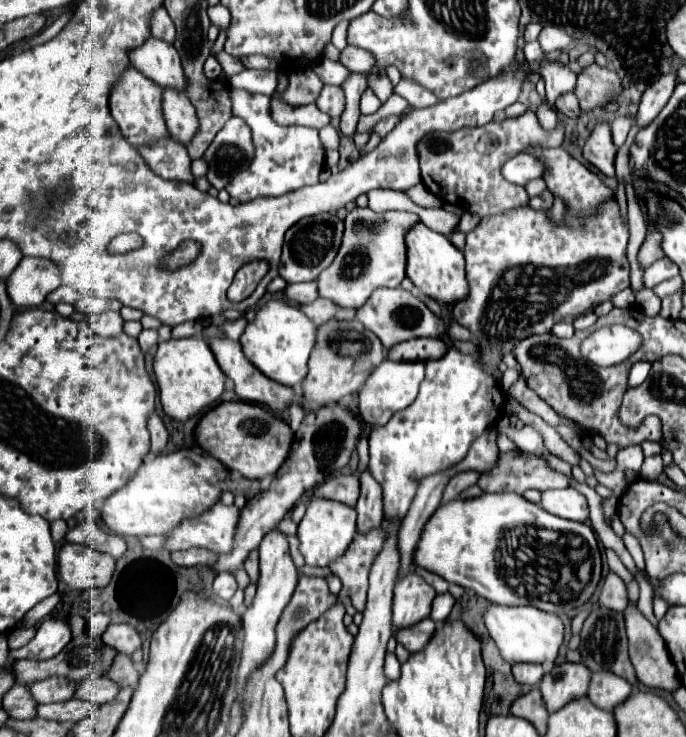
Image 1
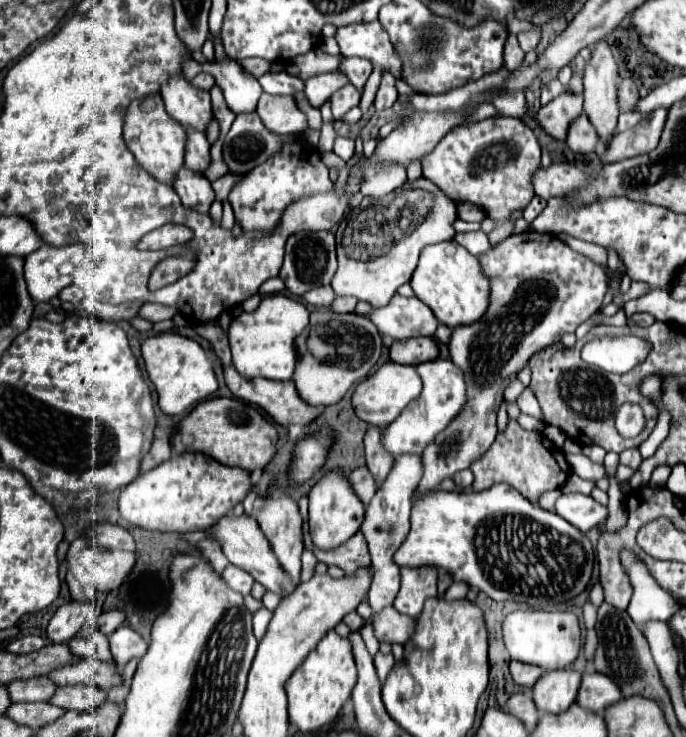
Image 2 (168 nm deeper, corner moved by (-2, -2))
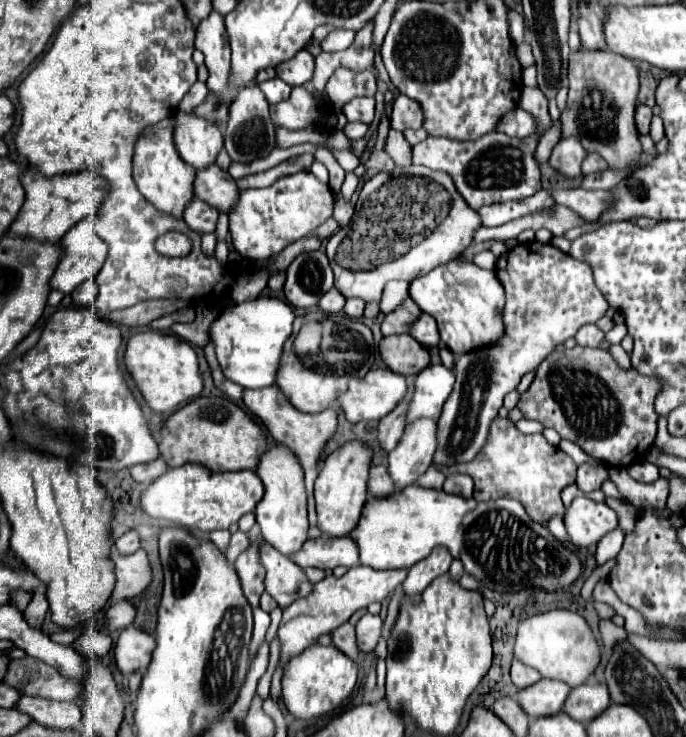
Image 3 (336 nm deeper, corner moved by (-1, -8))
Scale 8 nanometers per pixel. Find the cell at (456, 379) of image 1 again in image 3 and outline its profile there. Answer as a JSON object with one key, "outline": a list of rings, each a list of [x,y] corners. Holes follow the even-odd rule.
{"outline":[[[427,366],[415,378],[415,392],[407,408],[407,424],[413,424],[419,418],[439,420],[445,400],[451,396],[455,386],[453,370],[439,366]]]}

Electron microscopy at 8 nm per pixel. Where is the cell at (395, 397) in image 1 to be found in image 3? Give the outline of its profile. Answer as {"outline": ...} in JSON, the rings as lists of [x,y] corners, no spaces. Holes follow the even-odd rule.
{"outline":[[[377,368],[361,380],[351,380],[347,392],[337,400],[349,422],[381,420],[405,398],[407,388],[405,376],[389,368]]]}

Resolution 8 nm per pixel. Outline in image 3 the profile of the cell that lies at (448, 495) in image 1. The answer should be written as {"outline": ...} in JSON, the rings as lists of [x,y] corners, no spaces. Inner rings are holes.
{"outline":[[[449,474],[443,484],[443,490],[449,494],[459,494],[459,496],[471,498],[473,496],[473,480],[467,474]]]}

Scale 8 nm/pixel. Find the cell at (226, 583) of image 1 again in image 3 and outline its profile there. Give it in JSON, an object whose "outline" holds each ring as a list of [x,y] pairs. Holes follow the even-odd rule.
{"outline":[[[247,548],[237,560],[235,560],[235,570],[237,576],[241,580],[241,588],[245,598],[249,600],[251,606],[259,606],[259,598],[265,590],[263,586],[263,578],[265,578],[265,570],[261,568],[261,562],[257,560],[257,552],[253,552],[253,548]]]}

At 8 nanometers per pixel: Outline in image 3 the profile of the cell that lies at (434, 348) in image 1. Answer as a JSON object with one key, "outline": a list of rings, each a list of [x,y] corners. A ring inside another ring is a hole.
{"outline":[[[409,334],[383,338],[379,350],[381,350],[383,362],[393,372],[405,376],[409,380],[409,384],[431,362],[429,350],[423,344],[419,344],[417,340],[413,340]]]}

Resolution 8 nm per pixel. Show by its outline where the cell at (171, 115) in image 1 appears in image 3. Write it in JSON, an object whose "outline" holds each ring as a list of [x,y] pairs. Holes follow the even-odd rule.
{"outline":[[[209,164],[199,168],[195,174],[195,196],[221,212],[229,212],[229,208],[233,208],[233,200],[239,196],[239,190],[225,170],[217,164]]]}

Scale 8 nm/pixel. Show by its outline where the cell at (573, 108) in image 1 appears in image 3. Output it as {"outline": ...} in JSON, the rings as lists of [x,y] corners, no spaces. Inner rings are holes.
{"outline":[[[587,152],[583,164],[581,164],[581,170],[583,174],[589,174],[589,172],[597,172],[597,168],[605,168],[605,160],[597,154],[597,152]]]}

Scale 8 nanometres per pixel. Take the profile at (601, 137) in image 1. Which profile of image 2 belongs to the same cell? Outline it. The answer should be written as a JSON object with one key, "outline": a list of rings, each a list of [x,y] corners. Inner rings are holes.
{"outline":[[[600,40],[596,46],[594,46],[594,52],[584,68],[584,112],[586,116],[590,118],[590,122],[594,124],[594,128],[598,130],[600,134],[600,144],[606,146],[608,138],[614,134],[614,128],[616,128],[616,120],[618,120],[618,64],[612,56],[612,50],[610,46]]]}

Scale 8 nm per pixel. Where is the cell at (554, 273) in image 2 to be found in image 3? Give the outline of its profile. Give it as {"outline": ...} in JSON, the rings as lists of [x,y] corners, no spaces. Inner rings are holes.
{"outline":[[[537,240],[517,244],[515,248],[507,250],[501,258],[497,258],[495,272],[507,296],[507,302],[503,308],[505,332],[495,344],[479,346],[455,358],[453,370],[455,370],[457,382],[453,388],[453,396],[449,396],[449,400],[445,402],[443,414],[437,424],[437,450],[433,456],[435,466],[471,462],[487,444],[491,422],[497,418],[497,412],[503,406],[505,394],[515,390],[523,374],[535,370],[559,344],[563,344],[567,338],[573,338],[583,324],[597,322],[601,316],[605,316],[609,308],[609,302],[605,300],[601,290],[595,286],[591,268],[585,262],[579,262],[573,256],[561,252],[553,244],[541,244]]]}

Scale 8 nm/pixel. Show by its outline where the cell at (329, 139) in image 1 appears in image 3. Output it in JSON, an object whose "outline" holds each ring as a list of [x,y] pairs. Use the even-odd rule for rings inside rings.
{"outline":[[[347,172],[345,174],[345,180],[343,180],[343,186],[341,186],[343,196],[345,198],[351,198],[353,192],[355,192],[355,188],[357,188],[357,184],[359,184],[359,178],[355,176],[355,172]]]}

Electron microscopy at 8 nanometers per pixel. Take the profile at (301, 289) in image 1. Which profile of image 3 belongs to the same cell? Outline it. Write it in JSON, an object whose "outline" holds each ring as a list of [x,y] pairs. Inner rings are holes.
{"outline":[[[331,288],[329,292],[325,292],[321,296],[321,300],[319,300],[319,308],[323,312],[327,312],[327,314],[337,314],[337,312],[343,310],[343,306],[345,306],[345,298],[335,288]]]}

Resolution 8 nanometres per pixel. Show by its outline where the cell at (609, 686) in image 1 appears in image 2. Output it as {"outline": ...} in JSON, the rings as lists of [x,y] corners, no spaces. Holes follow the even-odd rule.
{"outline":[[[592,672],[592,674],[582,676],[582,686],[578,690],[576,702],[584,710],[594,710],[596,714],[602,714],[604,708],[616,704],[618,700],[622,700],[622,694],[610,678],[606,678],[600,672]]]}

